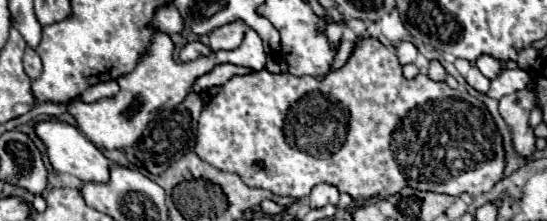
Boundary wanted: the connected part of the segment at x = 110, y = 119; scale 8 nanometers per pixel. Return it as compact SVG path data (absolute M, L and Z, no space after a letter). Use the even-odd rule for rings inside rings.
M252 29L246 31L244 41L238 49L234 51L222 51L222 53L210 53L208 57L200 57L192 63L180 63L175 61L173 57L173 42L166 33L156 33L154 41L150 43L150 53L146 53L146 57L138 63L138 67L128 73L122 75L118 79L120 85L120 93L116 97L110 99L100 99L96 103L84 103L80 97L68 103L68 113L76 119L78 129L100 149L124 149L134 145L142 131L146 129L146 125L158 115L158 111L164 109L172 109L174 105L182 103L184 97L192 91L192 83L196 77L208 73L214 65L220 63L232 63L232 65L240 65L246 67L250 71L258 71L266 65L266 51L262 45L262 39L258 37L258 33L254 33Z

